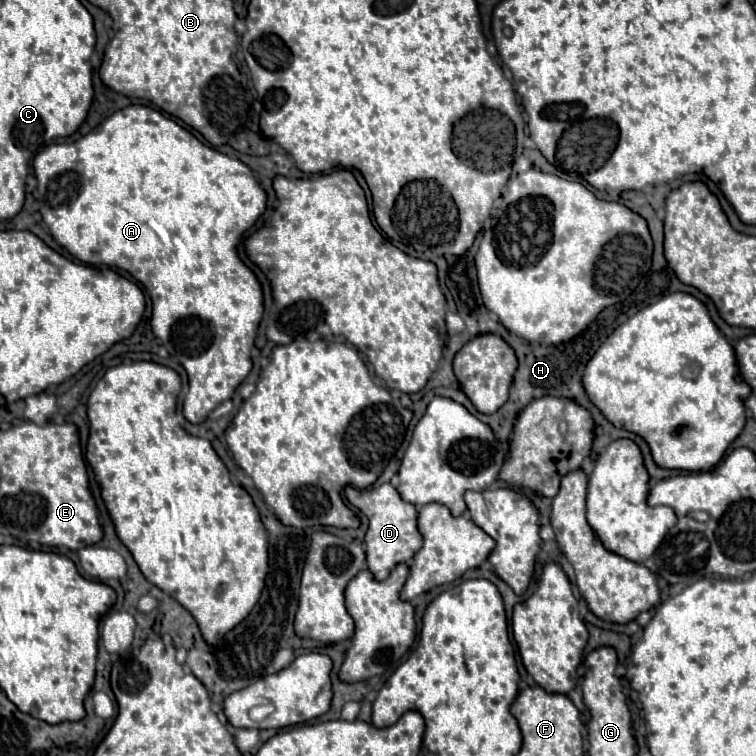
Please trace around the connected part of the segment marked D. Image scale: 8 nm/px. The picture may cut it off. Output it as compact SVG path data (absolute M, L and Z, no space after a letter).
M389 482L367 490L357 490L353 486L347 486L345 498L369 518L369 530L365 534L367 568L371 570L375 580L385 580L397 564L409 562L423 544L421 534L417 530L417 510L413 504L403 502L399 492Z

